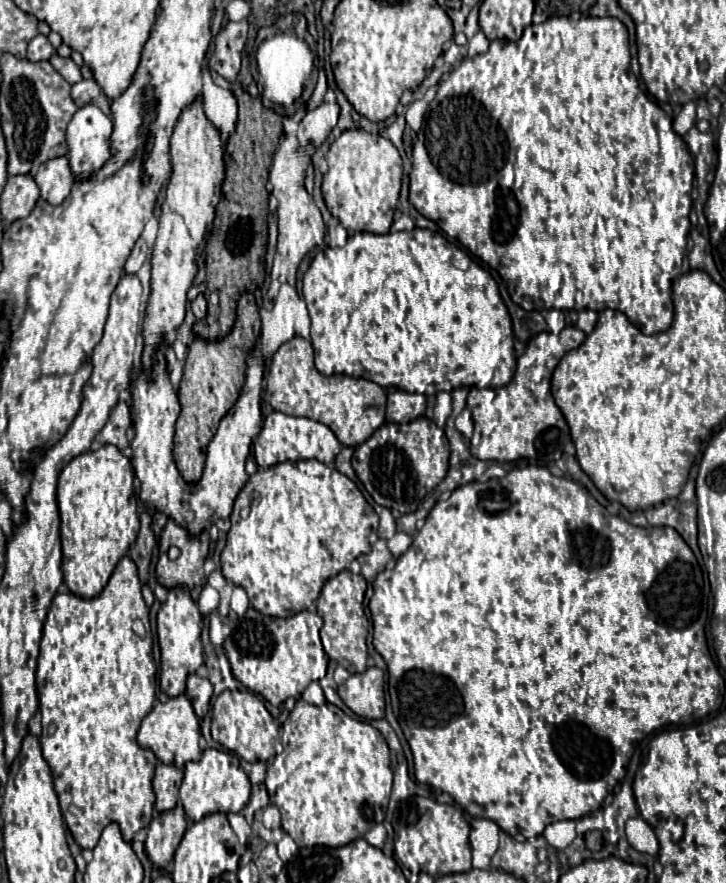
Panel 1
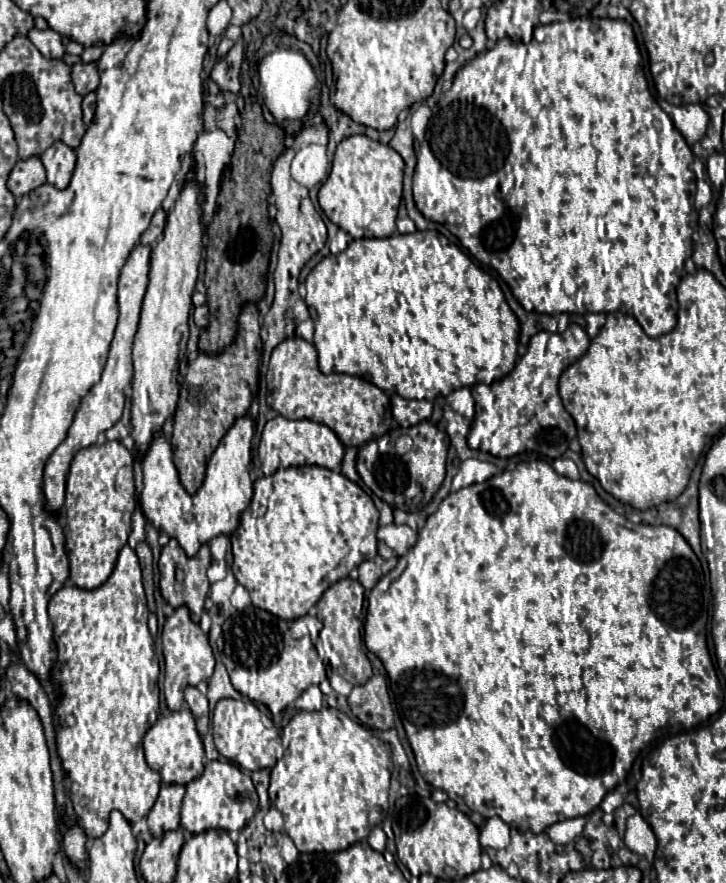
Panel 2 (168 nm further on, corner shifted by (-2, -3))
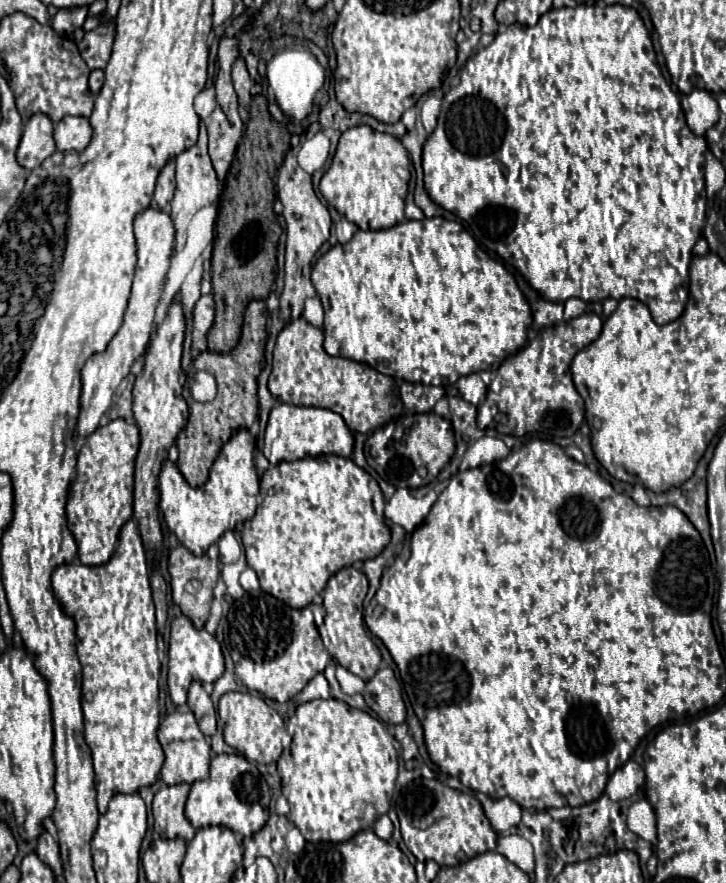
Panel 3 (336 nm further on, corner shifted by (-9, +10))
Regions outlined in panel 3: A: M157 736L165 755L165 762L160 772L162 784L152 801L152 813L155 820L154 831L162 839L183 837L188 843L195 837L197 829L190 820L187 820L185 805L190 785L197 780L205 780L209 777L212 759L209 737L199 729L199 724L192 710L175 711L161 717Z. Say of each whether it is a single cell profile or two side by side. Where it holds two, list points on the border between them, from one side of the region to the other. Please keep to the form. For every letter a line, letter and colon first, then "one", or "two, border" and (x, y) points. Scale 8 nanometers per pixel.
A: two, border (162, 784), (179, 782), (190, 784)

